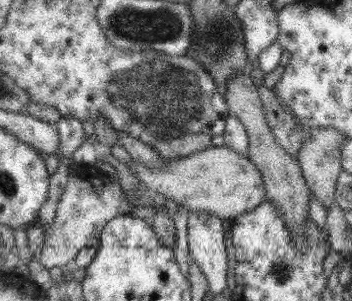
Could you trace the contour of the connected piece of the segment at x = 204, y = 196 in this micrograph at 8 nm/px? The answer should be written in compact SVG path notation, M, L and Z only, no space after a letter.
M211 146L178 160L166 160L165 166L162 161L160 167L144 167L142 163L132 162L132 173L152 193L160 193L188 211L206 211L222 221L230 221L266 199L258 168L224 146Z

